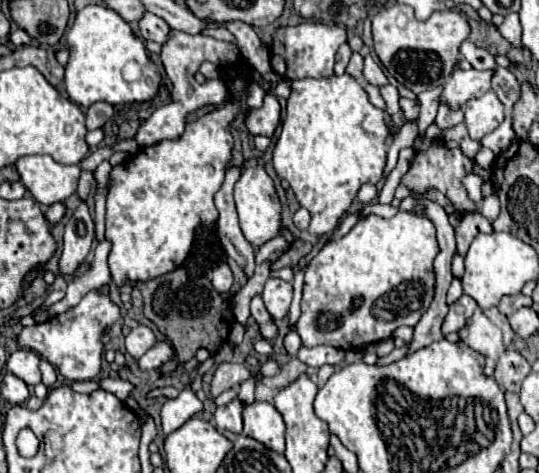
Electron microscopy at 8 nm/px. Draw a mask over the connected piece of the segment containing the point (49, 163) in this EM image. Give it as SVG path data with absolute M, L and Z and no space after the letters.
M22 156L16 162L22 184L40 204L54 204L76 192L80 168L58 164L52 156Z

